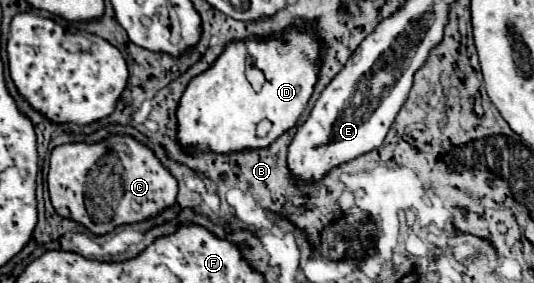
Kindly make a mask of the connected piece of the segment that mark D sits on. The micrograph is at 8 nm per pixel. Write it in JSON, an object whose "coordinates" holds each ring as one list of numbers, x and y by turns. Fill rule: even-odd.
{"coordinates":[[285,29,281,41,253,39,229,43,215,65,187,85,177,107,177,143,187,155,195,151,227,155,269,147,285,131,295,127,313,93,319,67,317,49,319,45,311,33,297,33,295,29],[247,57,251,57,253,65,265,75,265,85,259,93,253,91,245,77],[261,119,273,123,263,139,255,135]]}

